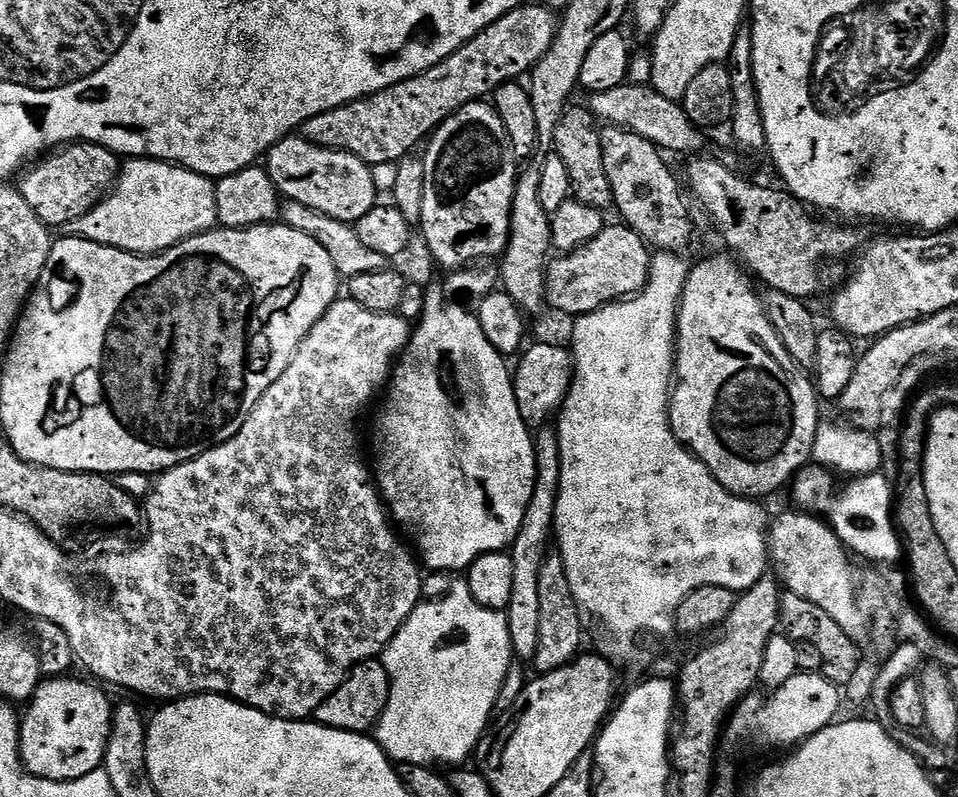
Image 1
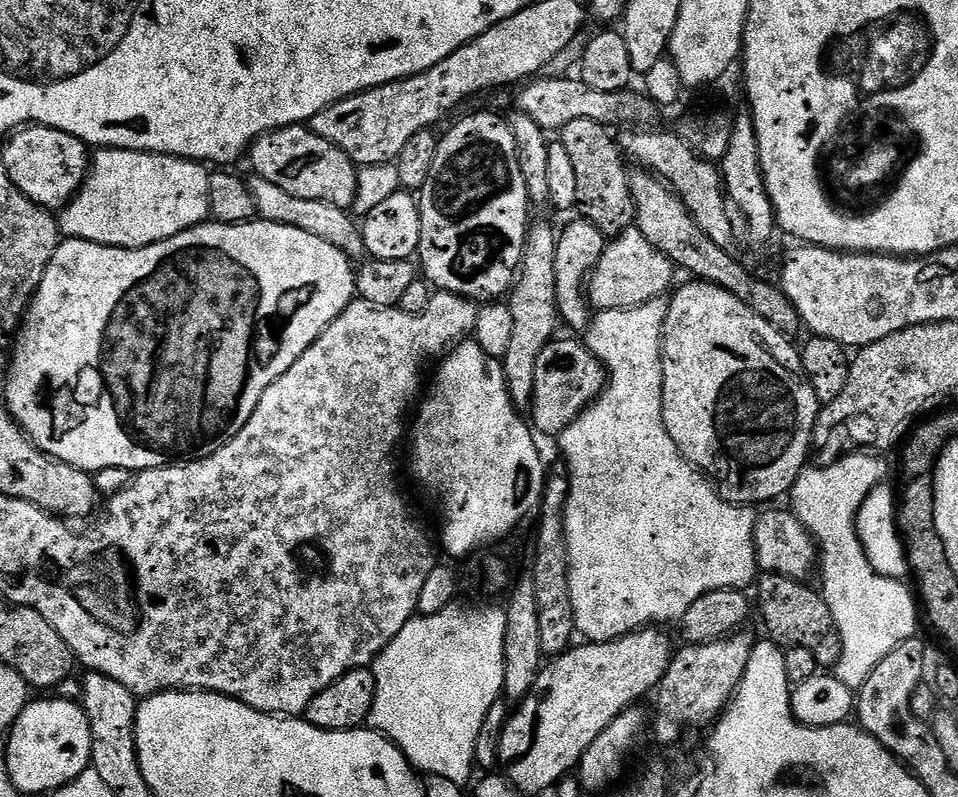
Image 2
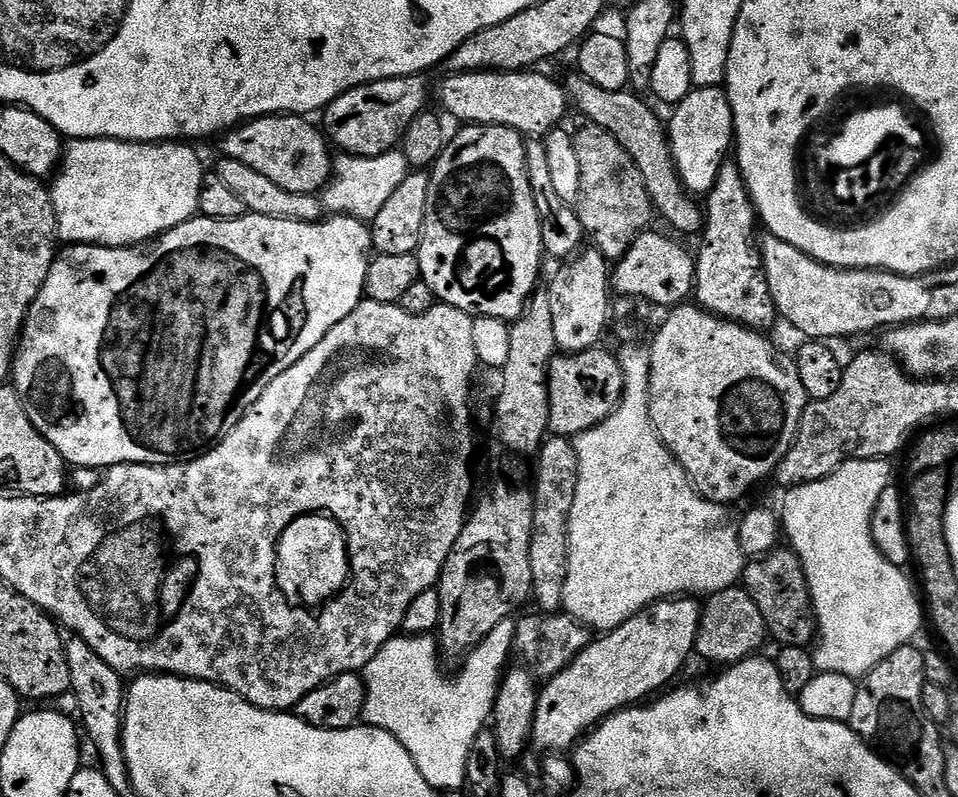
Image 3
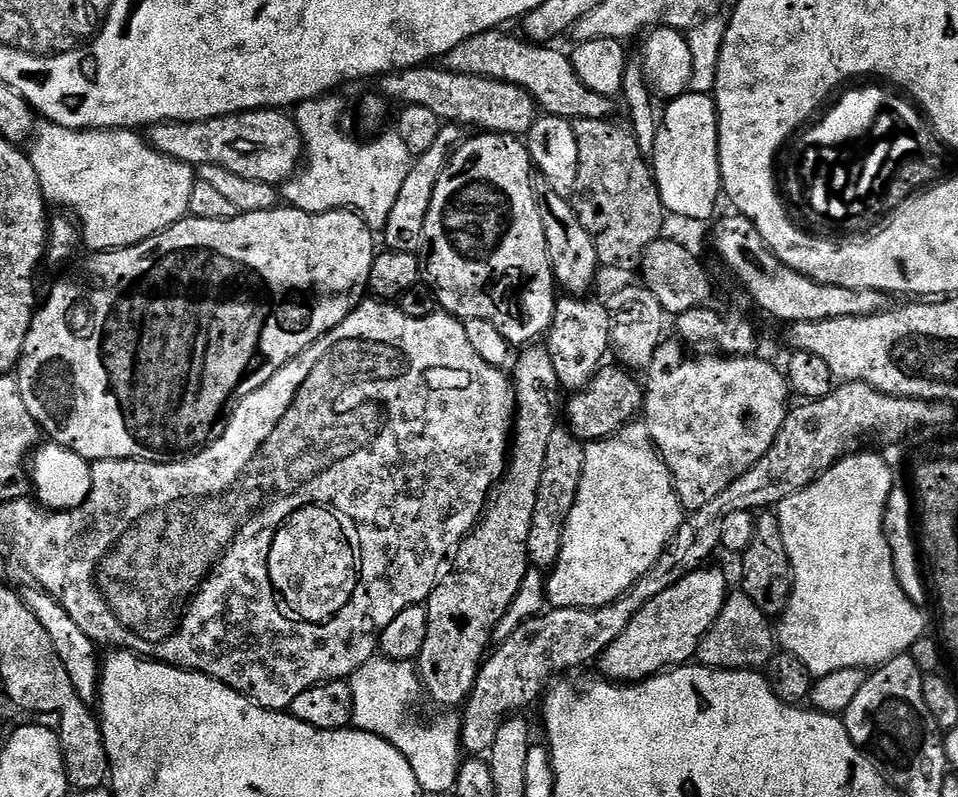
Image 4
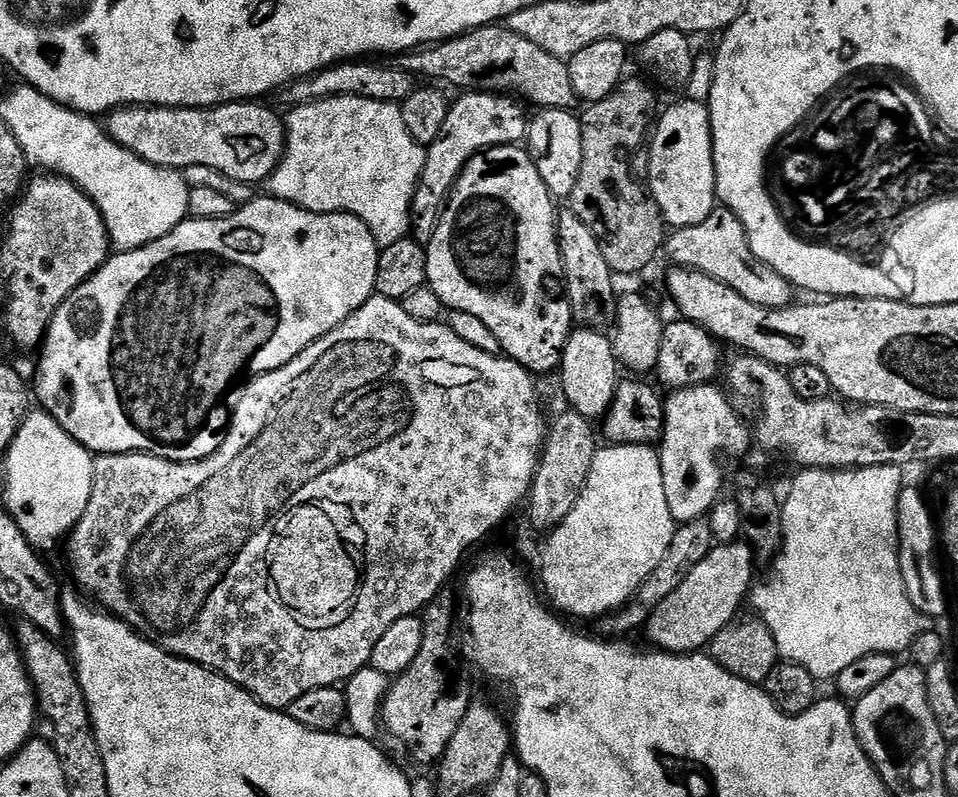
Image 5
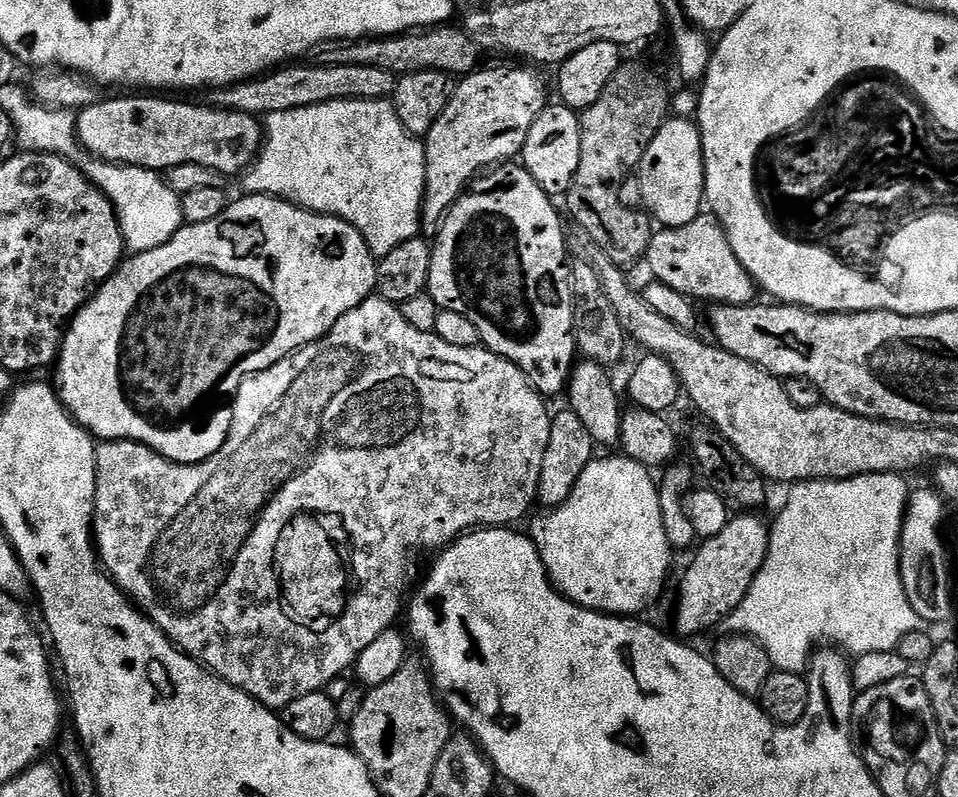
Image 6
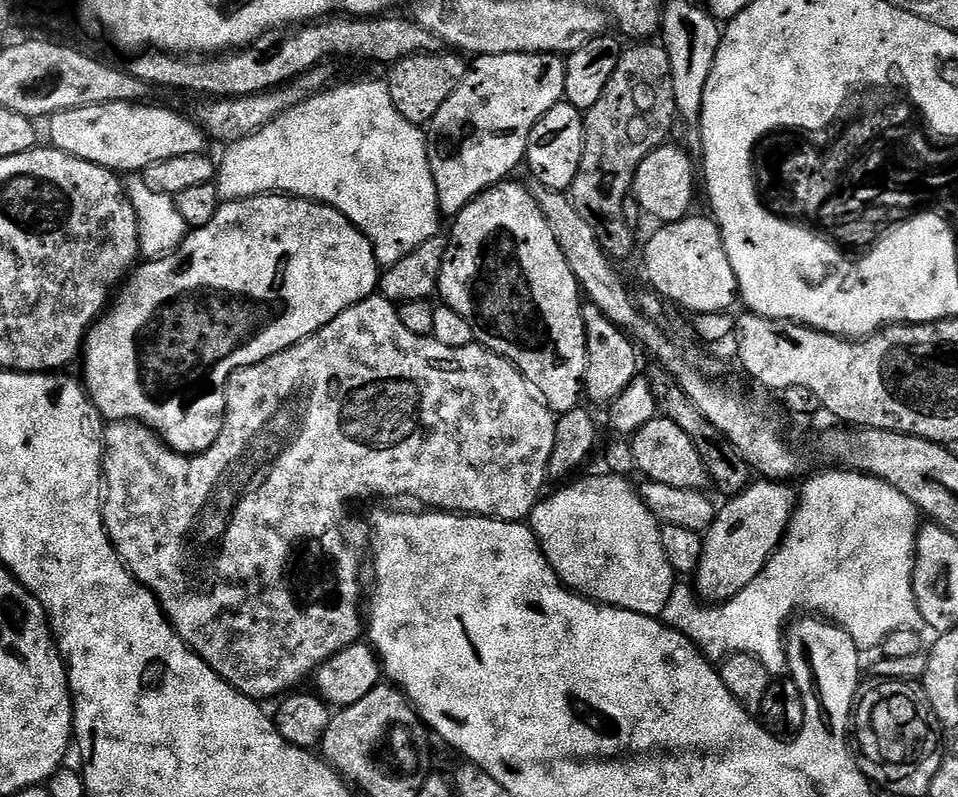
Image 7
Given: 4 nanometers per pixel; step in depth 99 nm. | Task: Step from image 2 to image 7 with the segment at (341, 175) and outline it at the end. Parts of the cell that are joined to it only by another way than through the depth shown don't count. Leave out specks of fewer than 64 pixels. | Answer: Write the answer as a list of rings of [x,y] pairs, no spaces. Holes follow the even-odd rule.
[[[110,102],[56,112],[47,121],[51,147],[117,174],[140,174],[154,166],[154,162],[166,162],[166,158],[205,154],[206,133],[193,117],[191,120],[172,108],[151,108],[150,105],[148,102]]]

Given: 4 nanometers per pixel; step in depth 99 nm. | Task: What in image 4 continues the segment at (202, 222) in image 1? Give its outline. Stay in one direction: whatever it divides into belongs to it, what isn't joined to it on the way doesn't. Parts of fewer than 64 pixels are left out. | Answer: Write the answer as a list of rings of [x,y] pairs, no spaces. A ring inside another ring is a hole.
[[[51,122],[41,123],[34,133],[30,155],[44,198],[53,205],[65,204],[69,208],[65,209],[78,221],[83,243],[87,247],[89,244],[93,253],[129,248],[188,216],[190,190],[194,190],[198,179],[193,165],[157,152],[140,136],[143,135],[136,130],[77,130]]]

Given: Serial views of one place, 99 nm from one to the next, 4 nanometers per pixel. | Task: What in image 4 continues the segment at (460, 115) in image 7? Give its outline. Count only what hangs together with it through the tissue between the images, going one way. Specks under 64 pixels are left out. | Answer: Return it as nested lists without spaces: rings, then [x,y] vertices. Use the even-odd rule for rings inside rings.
[[[445,123],[441,127],[438,138],[430,150],[419,153],[413,159],[410,174],[406,174],[406,182],[402,182],[402,190],[394,202],[394,210],[390,210],[390,218],[386,218],[386,226],[382,229],[382,240],[386,243],[387,251],[410,254],[420,254],[425,251],[426,214],[430,214],[430,200],[434,198],[434,186],[438,186],[438,178],[442,178],[442,170],[446,170],[452,153],[462,143],[461,125]]]

